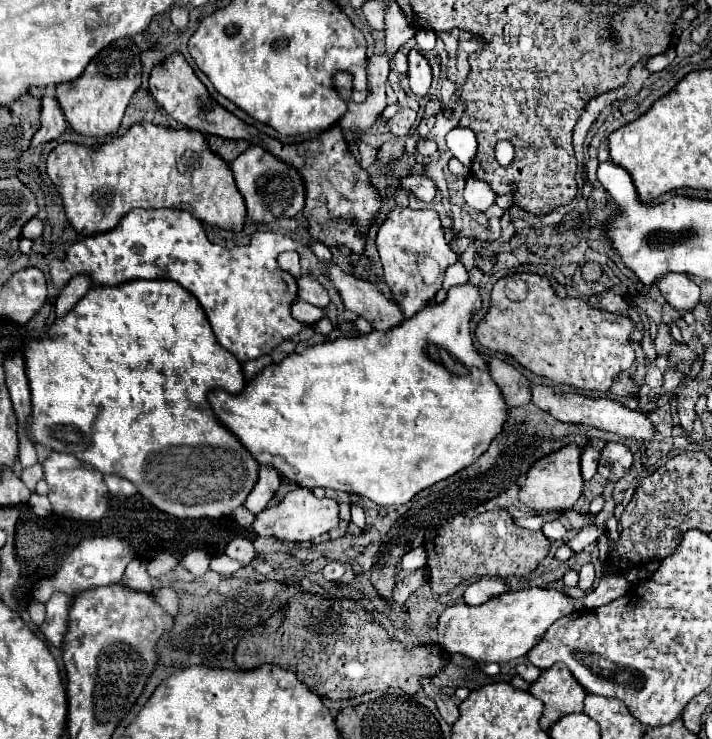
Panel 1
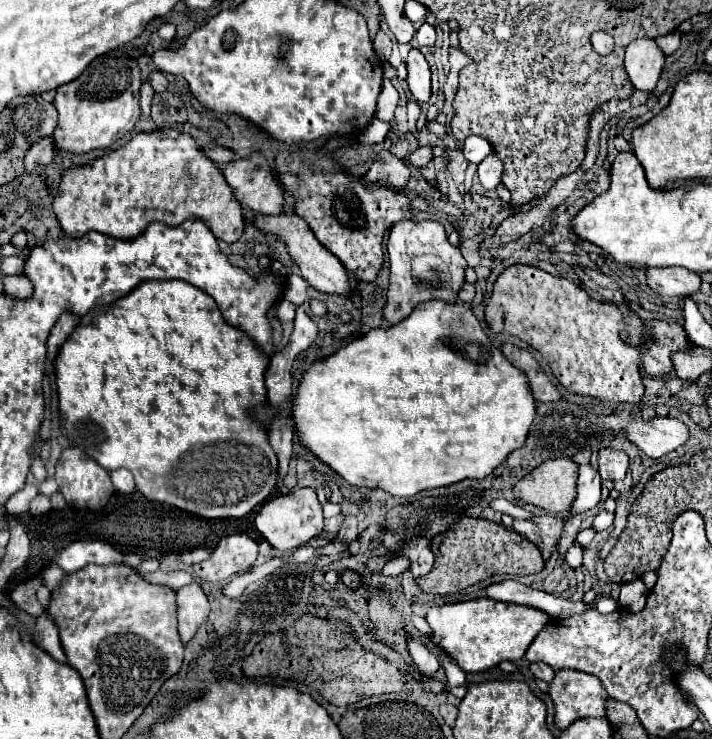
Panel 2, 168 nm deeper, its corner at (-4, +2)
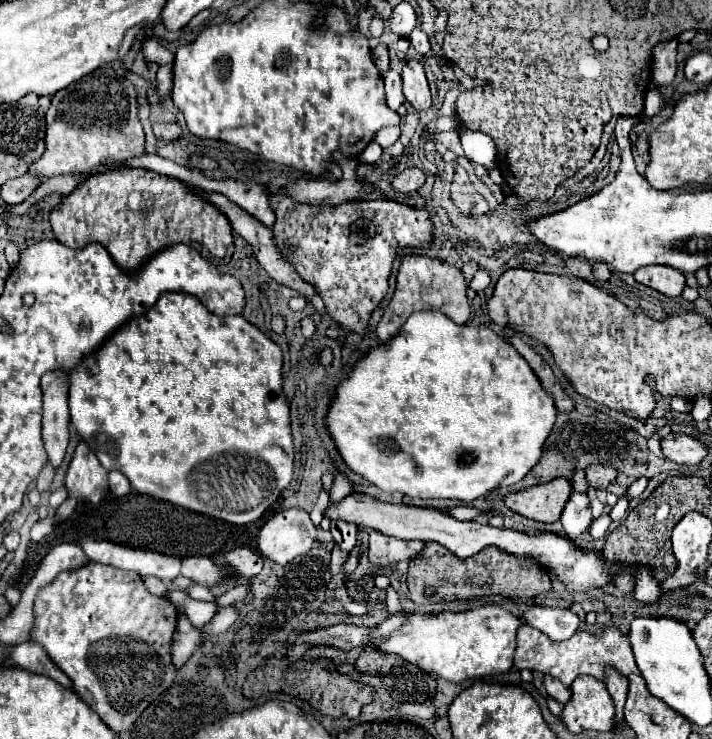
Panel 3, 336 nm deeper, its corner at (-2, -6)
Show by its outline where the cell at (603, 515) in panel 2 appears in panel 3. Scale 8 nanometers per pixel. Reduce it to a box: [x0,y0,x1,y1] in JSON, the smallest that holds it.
[609,496,629,522]

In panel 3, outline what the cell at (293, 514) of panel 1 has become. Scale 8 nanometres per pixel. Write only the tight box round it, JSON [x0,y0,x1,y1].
[257,508,317,566]

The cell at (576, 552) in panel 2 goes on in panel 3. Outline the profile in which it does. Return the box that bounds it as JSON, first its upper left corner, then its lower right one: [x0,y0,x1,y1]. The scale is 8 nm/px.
[561,492,593,542]

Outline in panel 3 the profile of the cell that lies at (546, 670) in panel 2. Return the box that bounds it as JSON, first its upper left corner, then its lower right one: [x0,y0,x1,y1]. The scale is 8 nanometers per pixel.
[543,674,571,704]

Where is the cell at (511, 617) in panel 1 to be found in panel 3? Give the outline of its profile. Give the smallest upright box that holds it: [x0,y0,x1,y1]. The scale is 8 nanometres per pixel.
[287,606,521,682]

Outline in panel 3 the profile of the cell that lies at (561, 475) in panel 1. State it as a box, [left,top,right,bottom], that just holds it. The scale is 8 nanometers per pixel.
[505,480,571,522]

